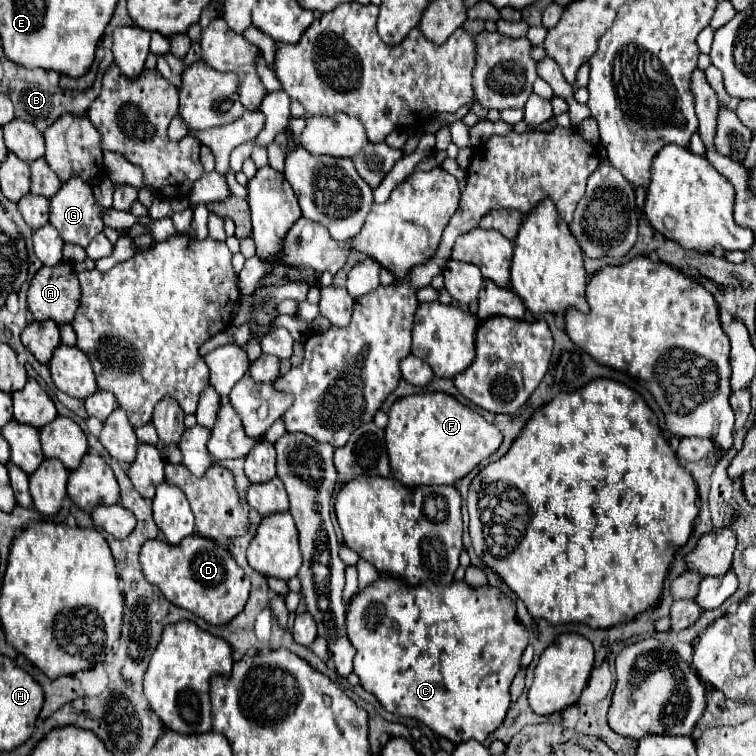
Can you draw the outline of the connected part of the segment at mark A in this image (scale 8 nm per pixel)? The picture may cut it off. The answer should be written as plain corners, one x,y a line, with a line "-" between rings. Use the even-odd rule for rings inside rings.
68,262
42,266
28,288
28,310
34,320
54,320
56,324
72,322
80,302
76,268

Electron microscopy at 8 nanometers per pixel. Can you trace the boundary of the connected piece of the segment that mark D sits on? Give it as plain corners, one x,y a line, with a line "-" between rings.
196,534
184,538
178,546
168,544
164,538
146,540
140,550
140,566
146,580
158,586
172,604
198,614
210,624
228,624
244,610
250,594
250,580
232,560
232,554

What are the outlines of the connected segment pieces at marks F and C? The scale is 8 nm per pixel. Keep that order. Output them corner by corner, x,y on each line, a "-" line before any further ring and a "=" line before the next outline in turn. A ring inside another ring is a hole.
422,392
398,398
388,410
386,448
392,476
412,488
420,484
456,484
502,444
502,432
478,412
444,392
=
380,574
380,578
376,582
372,582
370,586
358,590
352,596
352,600
348,602
348,610
346,610
346,630
348,630
348,638
350,638
352,646
356,648
354,674
360,678
360,684
364,686
364,690
374,694
388,712
420,720
432,732
436,732
438,736
444,736
444,738
448,738
456,744
462,744
470,738
478,740
478,742
484,742
486,736
502,724
502,720
508,712
508,706
510,706
508,690
510,690
510,684
512,684
512,680
518,672
520,658
522,658
522,654
528,646
528,630
524,628
524,624
520,624
520,620
516,616
516,604
510,598
506,598
498,588
488,586
488,584
482,586
482,588
472,588
466,582
452,582
448,586
440,586
440,584
408,586
402,580
396,580
396,578
386,576
386,574

